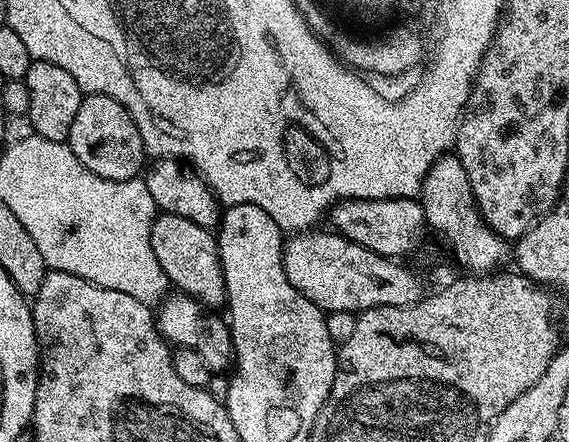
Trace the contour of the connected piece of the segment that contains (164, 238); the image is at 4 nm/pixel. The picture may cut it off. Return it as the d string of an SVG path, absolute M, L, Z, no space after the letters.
M160 212L152 222L152 247L154 256L158 256L158 264L162 264L162 272L166 272L169 283L179 293L188 294L209 308L225 305L226 284L220 249L211 229L200 227L183 216Z

